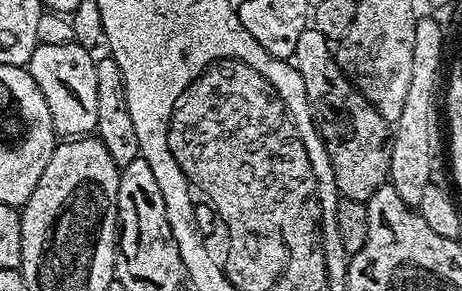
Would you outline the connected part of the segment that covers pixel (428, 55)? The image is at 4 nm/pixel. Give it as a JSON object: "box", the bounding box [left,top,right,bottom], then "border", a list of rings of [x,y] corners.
{"box":[388,16,444,208],"border":[[[424,16],[417,17],[416,31],[414,32],[414,65],[410,67],[410,88],[406,91],[406,101],[402,103],[402,116],[398,116],[398,120],[394,123],[394,129],[390,134],[390,153],[388,156],[388,182],[394,188],[394,192],[398,192],[398,196],[402,196],[402,200],[407,206],[419,208],[422,204],[422,195],[425,194],[426,188],[433,185],[434,178],[432,178],[432,157],[436,154],[436,102],[438,106],[438,94],[436,98],[436,85],[441,85],[442,74],[440,78],[440,65],[444,62],[444,30],[432,18],[424,18]]]}

